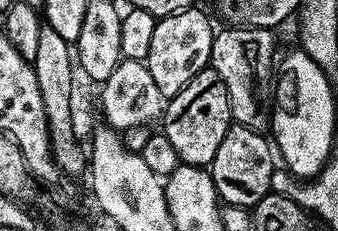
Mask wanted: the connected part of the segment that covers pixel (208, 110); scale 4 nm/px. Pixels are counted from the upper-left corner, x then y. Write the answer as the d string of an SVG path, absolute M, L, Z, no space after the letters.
M205 69L173 99L167 100L166 110L162 115L162 132L170 139L171 145L174 145L181 164L207 168L214 153L218 153L218 145L222 145L222 137L226 137L232 122L226 85L222 85L222 77L218 77L218 73L210 69Z

